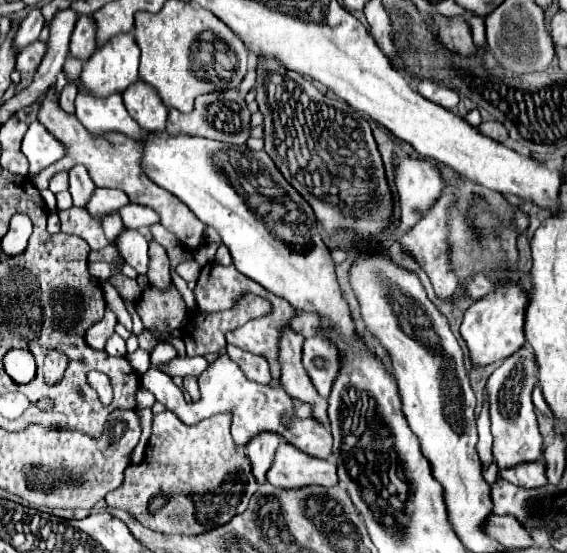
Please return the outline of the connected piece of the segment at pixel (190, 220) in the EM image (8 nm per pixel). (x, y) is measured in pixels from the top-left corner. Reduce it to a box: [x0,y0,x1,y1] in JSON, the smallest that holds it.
[31,85,206,251]

